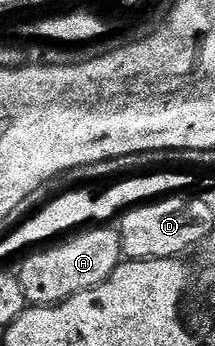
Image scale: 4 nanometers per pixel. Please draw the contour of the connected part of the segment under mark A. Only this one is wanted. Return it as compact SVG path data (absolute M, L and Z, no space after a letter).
M105 227L79 233L58 247L30 255L30 259L20 262L18 276L29 306L59 305L61 301L101 285L120 266L121 260L120 234L115 228Z

